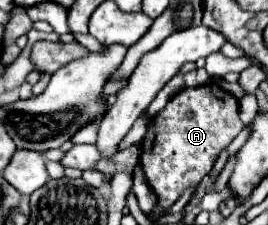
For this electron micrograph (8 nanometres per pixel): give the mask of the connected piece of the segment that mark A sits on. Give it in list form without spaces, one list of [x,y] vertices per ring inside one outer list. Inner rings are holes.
[[[216,82],[184,88],[176,94],[164,110],[160,110],[148,124],[148,132],[140,144],[140,164],[146,180],[158,196],[160,208],[170,208],[188,188],[198,186],[212,170],[218,154],[244,128],[238,118],[238,100],[222,90]]]

